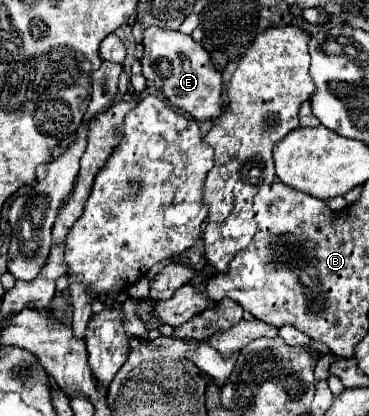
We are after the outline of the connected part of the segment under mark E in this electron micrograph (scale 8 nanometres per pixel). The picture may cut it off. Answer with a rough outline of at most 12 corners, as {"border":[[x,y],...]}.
{"border":[[148,28],[144,78],[198,122],[222,114],[222,76],[192,36]]}

